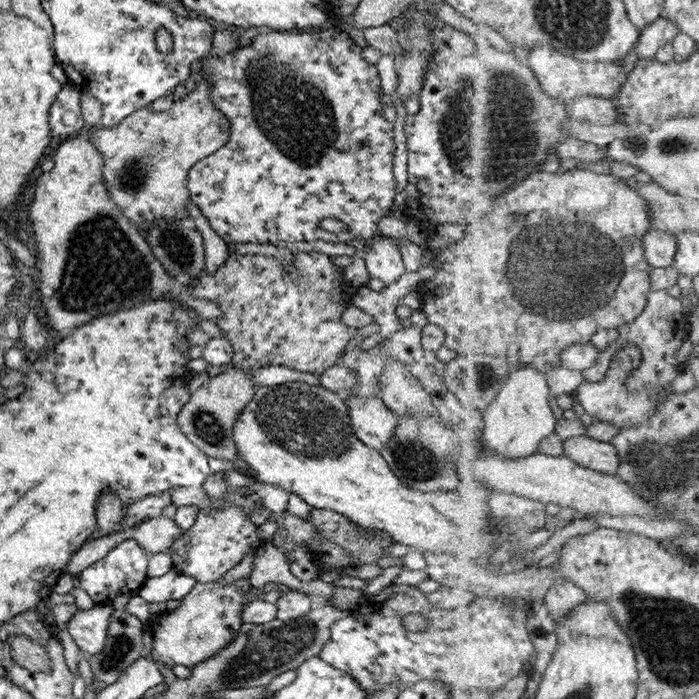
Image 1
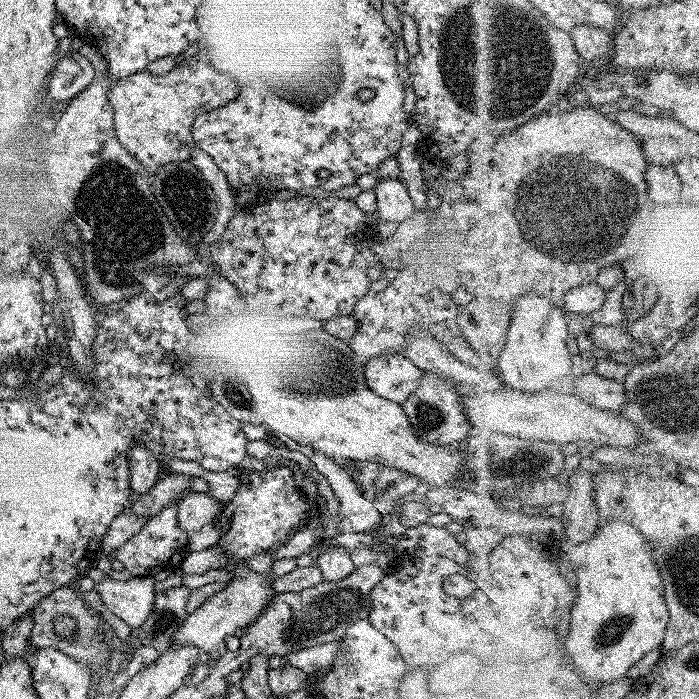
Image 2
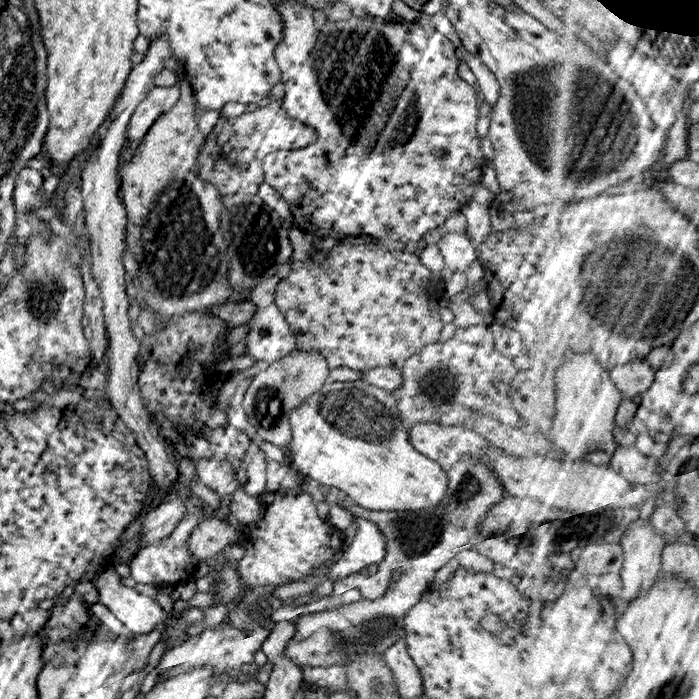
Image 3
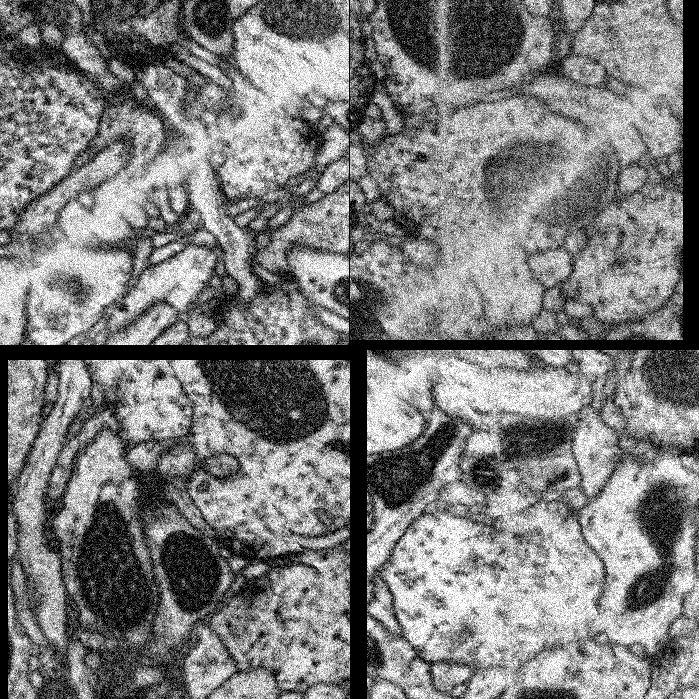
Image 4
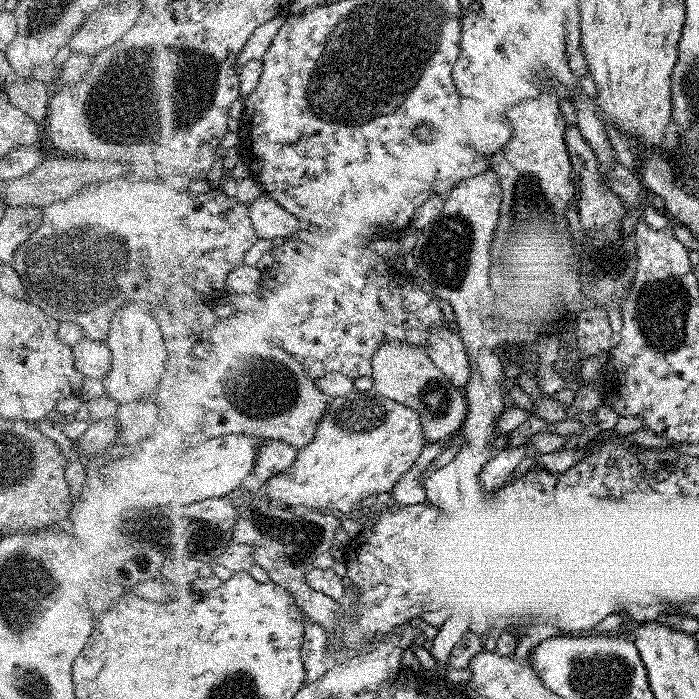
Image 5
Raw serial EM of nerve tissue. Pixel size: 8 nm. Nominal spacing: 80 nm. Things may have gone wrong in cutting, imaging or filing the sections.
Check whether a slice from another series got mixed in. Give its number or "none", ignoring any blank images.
none

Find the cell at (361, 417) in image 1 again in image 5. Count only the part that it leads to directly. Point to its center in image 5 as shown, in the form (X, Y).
(274, 457)

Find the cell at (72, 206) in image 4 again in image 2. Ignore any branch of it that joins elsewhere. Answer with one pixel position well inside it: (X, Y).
(131, 601)

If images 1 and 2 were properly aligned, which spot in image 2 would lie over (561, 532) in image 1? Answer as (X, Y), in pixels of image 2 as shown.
(580, 472)

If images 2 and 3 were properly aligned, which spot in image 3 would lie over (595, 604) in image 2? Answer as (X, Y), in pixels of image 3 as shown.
(641, 673)

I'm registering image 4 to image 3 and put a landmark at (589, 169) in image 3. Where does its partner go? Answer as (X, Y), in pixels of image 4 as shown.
(476, 74)

